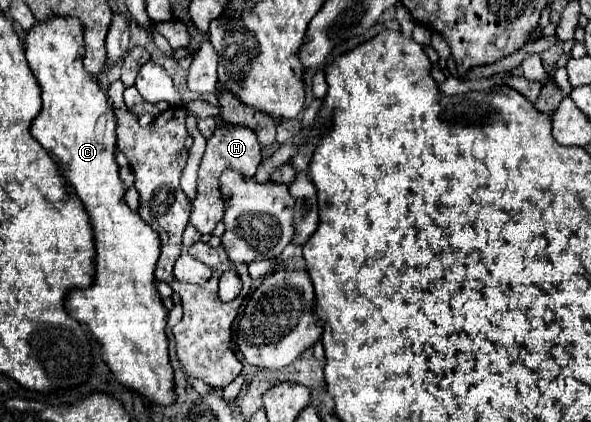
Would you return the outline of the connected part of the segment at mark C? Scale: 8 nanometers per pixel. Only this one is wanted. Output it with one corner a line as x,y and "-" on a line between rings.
53,16
49,20
35,22
33,28
25,36
25,48
27,48
29,68
33,70
33,76
37,78
41,86
41,98
43,98
43,108
31,124
31,134
61,166
61,170
65,170
67,182
75,188
77,196
85,204
85,210
95,230
93,232
95,250
97,250
95,280
85,290
69,292
67,302
65,302
67,312
77,322
85,324
91,330
91,334
101,342
103,360
109,364
111,372
121,384
137,388
137,392
149,398
151,402
167,406
175,400
173,368
169,364
167,336
165,336
167,308
161,302
161,296
155,286
155,276
153,276
153,266
159,258
161,244
159,244
157,232
151,226
147,226
141,220
141,216
127,206
123,198
127,188
123,180
119,178
119,166
115,162
117,118
107,96
101,92
97,78
85,72
83,68
83,58
85,58
83,24
71,16

